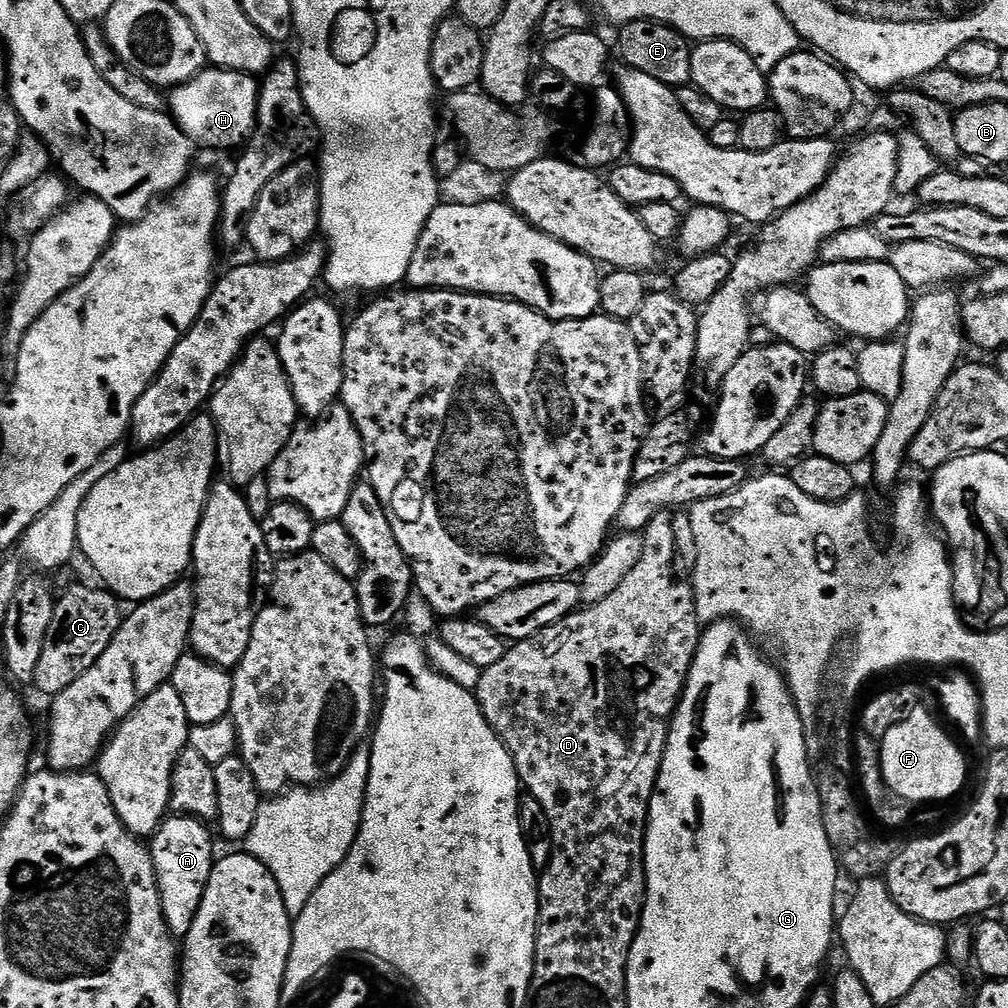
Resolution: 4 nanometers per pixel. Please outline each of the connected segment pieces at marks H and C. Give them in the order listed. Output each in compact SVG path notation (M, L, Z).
M215 66L205 67L194 78L177 84L170 92L170 115L193 145L204 148L243 149L256 130L256 107L260 86L255 76L231 72Z
M76 584L59 593L54 618L46 634L46 646L42 646L42 659L38 661L38 670L34 670L34 688L45 692L48 698L66 690L70 682L78 682L78 678L102 658L102 650L106 650L114 634L118 634L122 619L121 601L103 587L95 587Z

